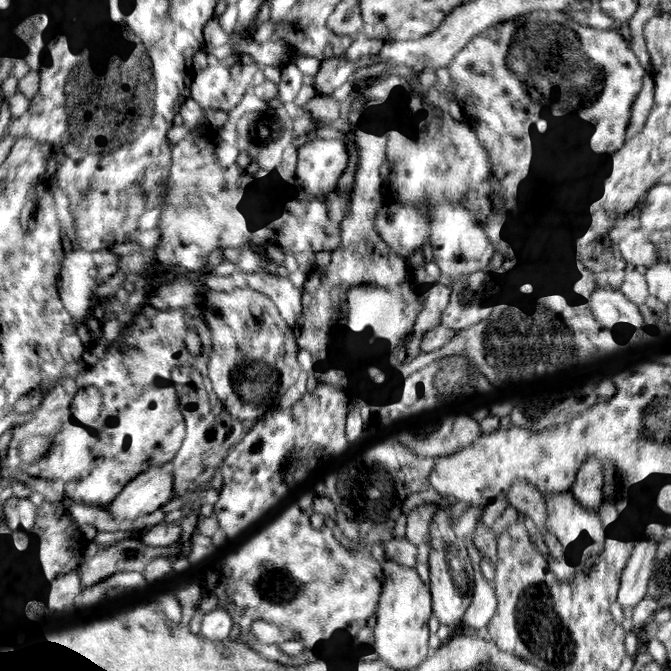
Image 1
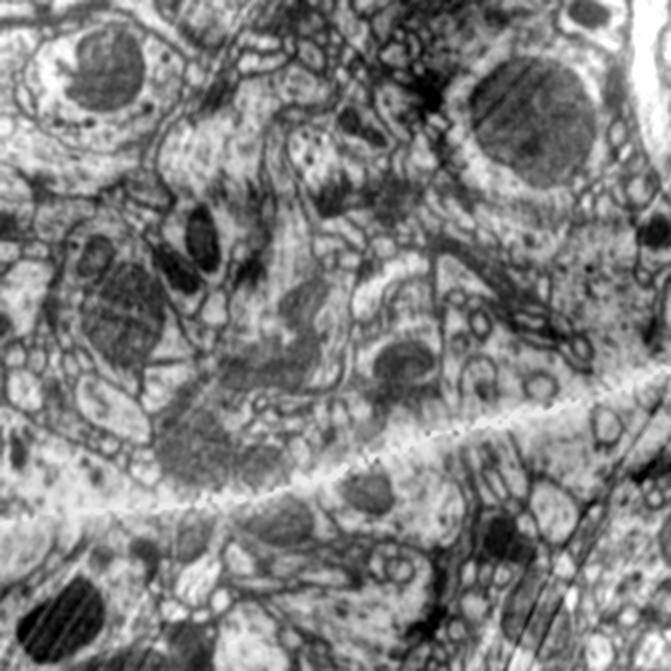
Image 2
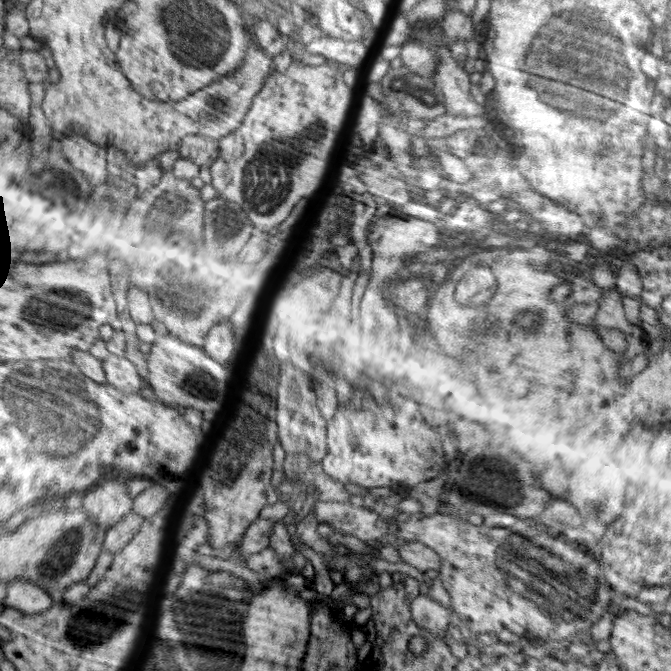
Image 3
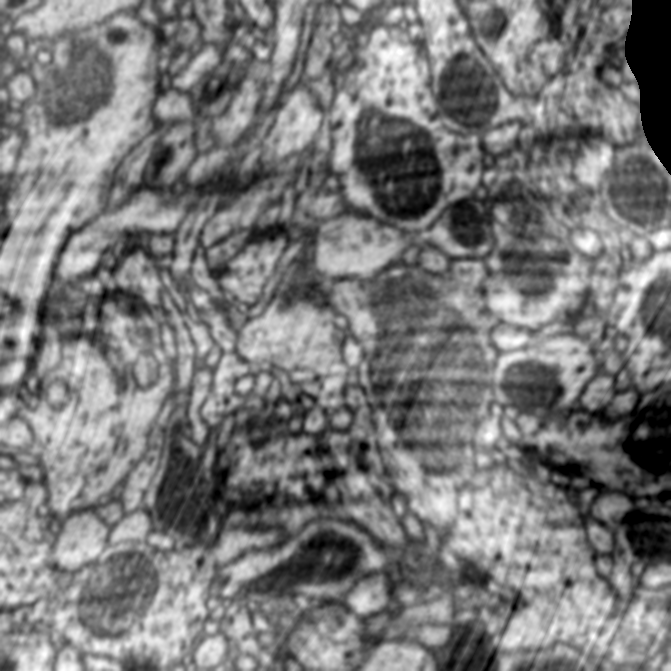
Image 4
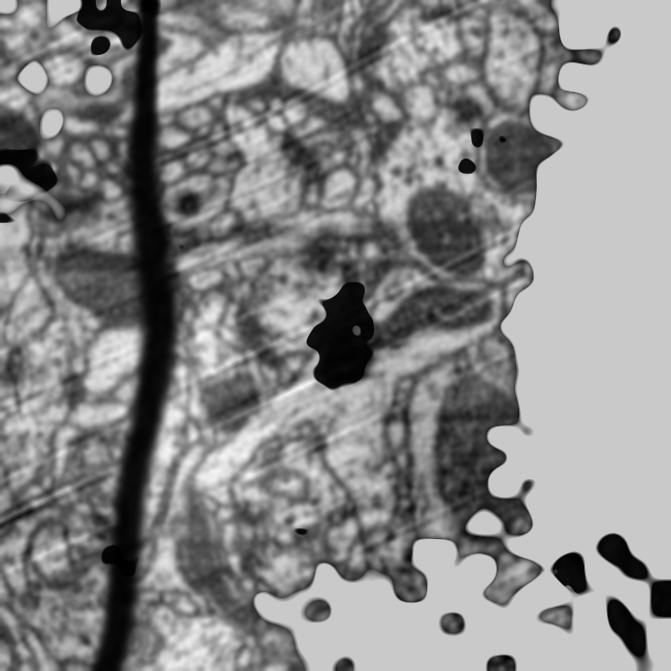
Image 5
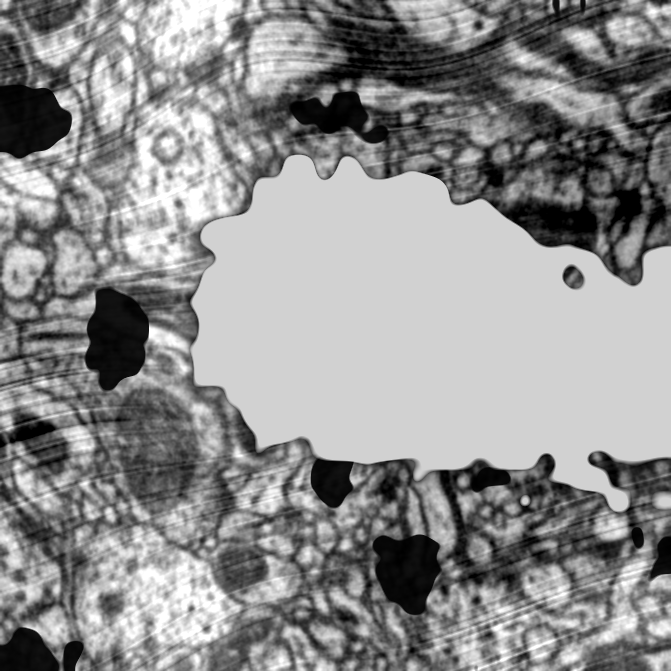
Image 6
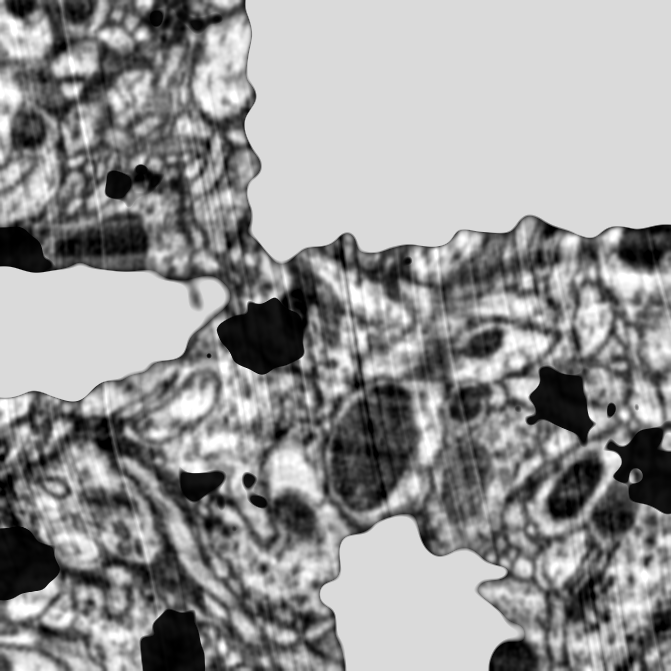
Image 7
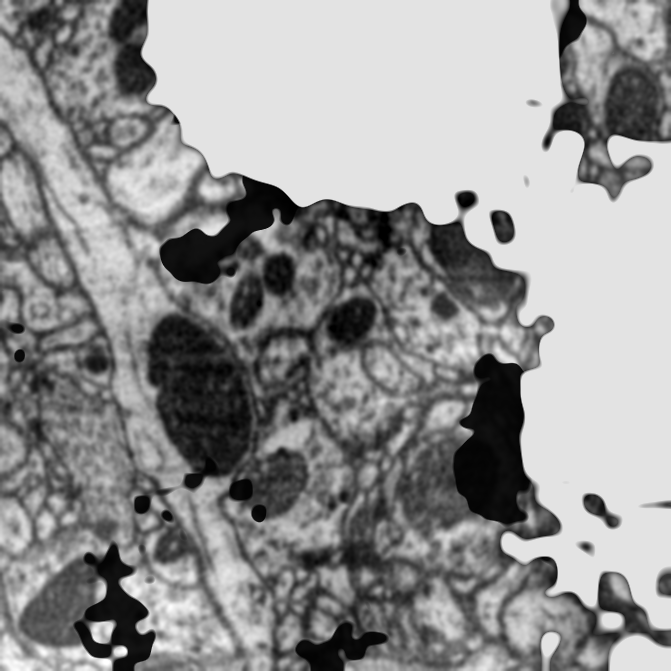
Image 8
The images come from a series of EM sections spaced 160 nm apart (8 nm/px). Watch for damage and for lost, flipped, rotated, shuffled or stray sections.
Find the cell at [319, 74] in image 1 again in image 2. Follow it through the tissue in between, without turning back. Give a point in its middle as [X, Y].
[250, 62]

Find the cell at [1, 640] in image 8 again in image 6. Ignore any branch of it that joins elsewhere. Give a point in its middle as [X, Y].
[51, 626]

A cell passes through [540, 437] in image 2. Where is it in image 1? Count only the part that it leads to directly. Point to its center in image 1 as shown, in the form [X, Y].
[142, 426]

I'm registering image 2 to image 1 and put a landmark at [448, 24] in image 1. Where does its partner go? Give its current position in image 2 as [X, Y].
[184, 38]

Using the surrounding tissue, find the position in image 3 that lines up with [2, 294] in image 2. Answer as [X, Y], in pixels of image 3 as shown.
[75, 283]

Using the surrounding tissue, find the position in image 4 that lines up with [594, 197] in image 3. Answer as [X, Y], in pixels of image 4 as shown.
[46, 232]

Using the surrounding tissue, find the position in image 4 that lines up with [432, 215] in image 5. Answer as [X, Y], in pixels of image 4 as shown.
[388, 147]

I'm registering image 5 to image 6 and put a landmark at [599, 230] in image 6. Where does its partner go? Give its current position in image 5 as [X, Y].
[71, 269]

